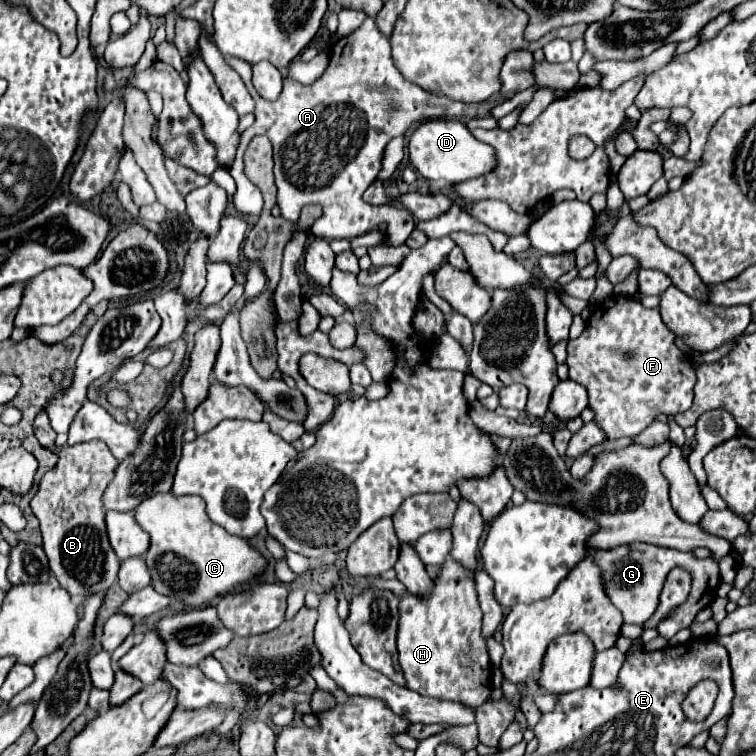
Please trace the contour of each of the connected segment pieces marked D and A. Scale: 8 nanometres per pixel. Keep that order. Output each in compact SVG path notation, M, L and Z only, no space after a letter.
M431 119L421 123L411 133L407 149L411 167L429 181L443 179L445 183L453 185L465 181L467 177L479 177L483 173L489 173L495 167L495 151L487 143L477 141L465 127L465 123L453 119Z
M365 19L363 25L359 29L355 29L351 35L339 39L329 53L329 67L325 69L325 73L311 85L303 85L297 83L293 79L283 79L283 91L279 95L277 101L265 101L255 87L251 85L251 73L245 69L247 61L243 59L235 59L235 57L225 57L227 65L231 65L233 71L239 71L243 83L247 85L251 97L255 99L257 107L255 107L255 123L241 135L239 147L237 147L237 155L235 161L229 169L231 177L237 183L237 193L233 195L233 203L235 209L241 215L259 215L261 207L263 207L263 199L261 199L261 191L243 175L243 153L251 141L251 137L255 135L267 135L271 145L273 145L273 159L275 159L275 185L277 185L277 205L281 209L281 215L287 221L297 221L299 211L305 205L321 205L323 215L315 221L315 225L311 227L311 233L315 237L325 237L327 241L331 239L353 239L357 235L363 235L367 231L371 231L373 227L379 225L391 225L393 231L403 231L399 243L403 243L409 233L411 233L411 215L407 209L401 207L391 207L391 209L381 209L381 207L373 207L369 203L363 201L363 191L377 179L377 173L381 171L381 157L383 157L383 149L389 143L391 137L403 135L413 123L429 119L429 117L485 117L491 113L493 107L497 107L499 103L511 99L517 91L525 91L529 87L535 85L535 61L533 55L527 51L519 51L519 53L511 53L511 57L507 57L507 61L503 63L501 73L509 73L509 87L505 85L495 97L491 97L491 101L483 101L483 103L459 103L453 101L449 97L437 97L433 93L427 93L423 87L407 81L401 71L397 69L393 57L391 57L391 45L389 39L383 37L375 25L373 19Z

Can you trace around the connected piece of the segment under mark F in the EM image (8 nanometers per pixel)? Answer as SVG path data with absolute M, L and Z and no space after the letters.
M611 295L605 303L593 309L585 331L577 339L569 339L567 365L569 379L581 383L589 393L589 407L595 411L595 421L605 431L607 439L619 439L625 435L637 435L649 427L659 413L677 415L691 407L695 371L687 353L681 353L675 343L675 335L663 323L659 309L643 307L635 297Z

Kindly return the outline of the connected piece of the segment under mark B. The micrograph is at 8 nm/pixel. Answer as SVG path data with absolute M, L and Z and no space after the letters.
M103 441L73 447L65 445L59 451L59 463L43 475L39 491L31 501L31 509L41 521L43 549L51 563L49 569L59 585L63 585L73 597L107 591L119 571L119 559L107 541L101 503L101 495L109 485L117 463L119 461Z

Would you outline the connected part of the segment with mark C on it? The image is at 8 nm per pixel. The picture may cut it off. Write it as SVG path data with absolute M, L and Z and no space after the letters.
M155 493L135 509L135 521L151 537L145 561L153 589L187 605L207 603L237 583L249 583L267 563L245 539L209 523L203 499L197 495Z

